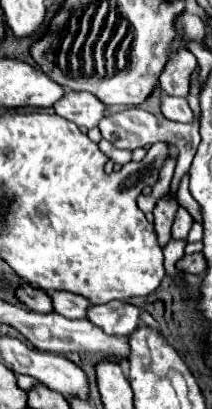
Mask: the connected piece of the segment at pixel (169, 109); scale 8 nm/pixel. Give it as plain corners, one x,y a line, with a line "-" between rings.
161,95
161,111
167,119
179,121
179,123
193,123
193,119
195,119
189,103
183,97

